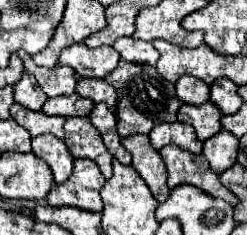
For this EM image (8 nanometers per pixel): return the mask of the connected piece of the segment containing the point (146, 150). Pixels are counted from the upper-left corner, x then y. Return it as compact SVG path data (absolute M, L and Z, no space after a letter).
M135 134L123 138L125 150L133 156L133 168L137 174L147 182L149 190L155 194L157 202L165 202L171 194L167 188L167 174L165 174L165 164L161 162L159 152L151 146L149 136Z

